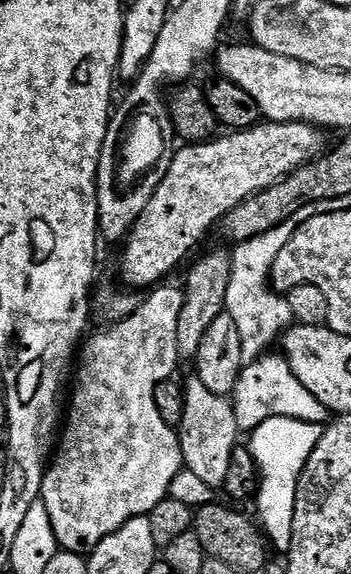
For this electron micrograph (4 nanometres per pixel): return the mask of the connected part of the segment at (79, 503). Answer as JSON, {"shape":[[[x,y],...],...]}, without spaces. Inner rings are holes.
{"shape":[[[161,285],[156,289],[150,290],[142,298],[140,305],[135,309],[135,313],[131,313],[131,317],[106,326],[104,329],[101,329],[98,335],[91,336],[92,334],[90,334],[88,336],[88,339],[90,338],[89,344],[87,344],[87,339],[84,346],[80,348],[79,362],[75,367],[77,380],[73,383],[73,400],[70,403],[68,400],[67,418],[63,423],[63,434],[60,436],[59,446],[56,448],[55,454],[52,456],[41,482],[41,494],[39,496],[39,501],[47,509],[47,517],[51,517],[51,529],[57,538],[57,546],[62,551],[70,551],[76,555],[88,556],[99,545],[99,541],[103,541],[103,537],[111,537],[111,533],[115,533],[115,529],[119,529],[127,520],[134,519],[140,515],[146,517],[150,515],[155,509],[155,505],[159,505],[159,501],[170,498],[169,490],[171,489],[171,483],[185,467],[180,434],[174,428],[169,427],[167,421],[163,421],[163,417],[159,417],[159,409],[155,409],[155,385],[159,385],[165,379],[174,378],[175,372],[173,370],[176,369],[177,363],[179,364],[177,326],[179,325],[179,313],[183,309],[183,301],[185,300],[184,290],[180,286],[165,286],[169,285]]]}

